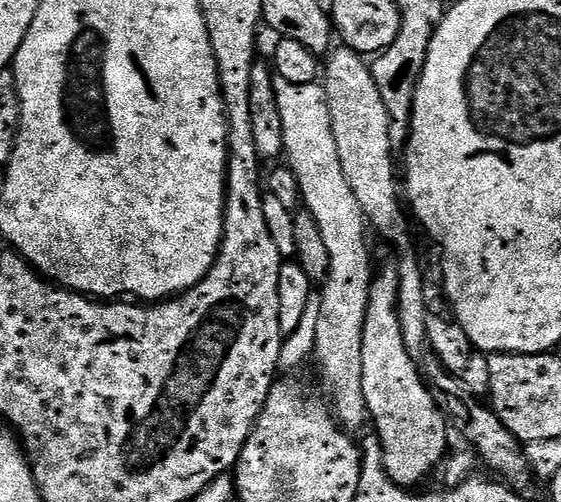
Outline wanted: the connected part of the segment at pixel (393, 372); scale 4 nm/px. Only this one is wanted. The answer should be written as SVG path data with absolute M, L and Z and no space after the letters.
M380 273L374 279L373 285L369 287L369 309L365 319L365 337L363 338L365 395L369 397L372 423L374 425L377 423L377 436L381 439L379 452L385 461L389 477L402 486L417 486L413 484L419 483L424 476L431 475L436 468L438 471L439 465L446 459L450 451L451 428L438 397L434 395L426 381L426 385L421 381L421 376L417 373L418 361L407 350L401 329L401 315L398 312L398 293L385 290L385 282L390 279L388 273Z

